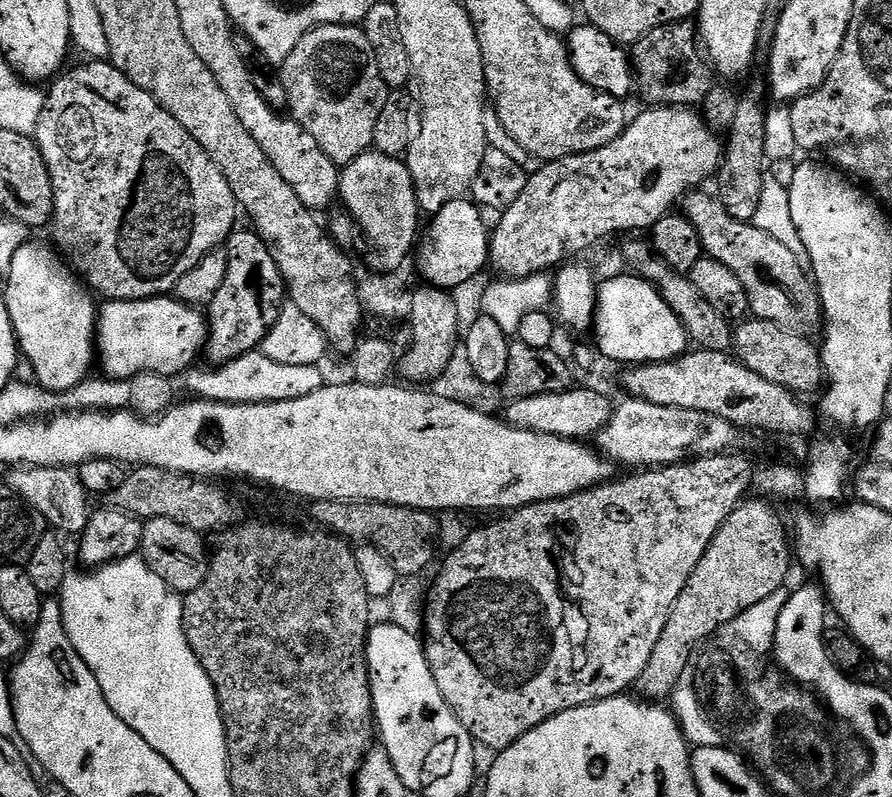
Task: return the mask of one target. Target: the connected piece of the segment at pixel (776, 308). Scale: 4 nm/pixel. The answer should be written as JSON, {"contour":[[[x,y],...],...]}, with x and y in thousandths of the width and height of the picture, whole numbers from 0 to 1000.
{"contour":[[[789,238],[772,241],[765,252],[765,266],[778,279],[793,325],[809,329],[809,334],[823,339],[836,364],[839,384],[846,400],[868,404],[868,409],[905,423],[920,410],[919,368],[915,365],[911,348],[895,331],[885,310],[877,309],[871,299],[848,286],[843,279],[818,274],[806,250],[802,245],[793,246]]]}

